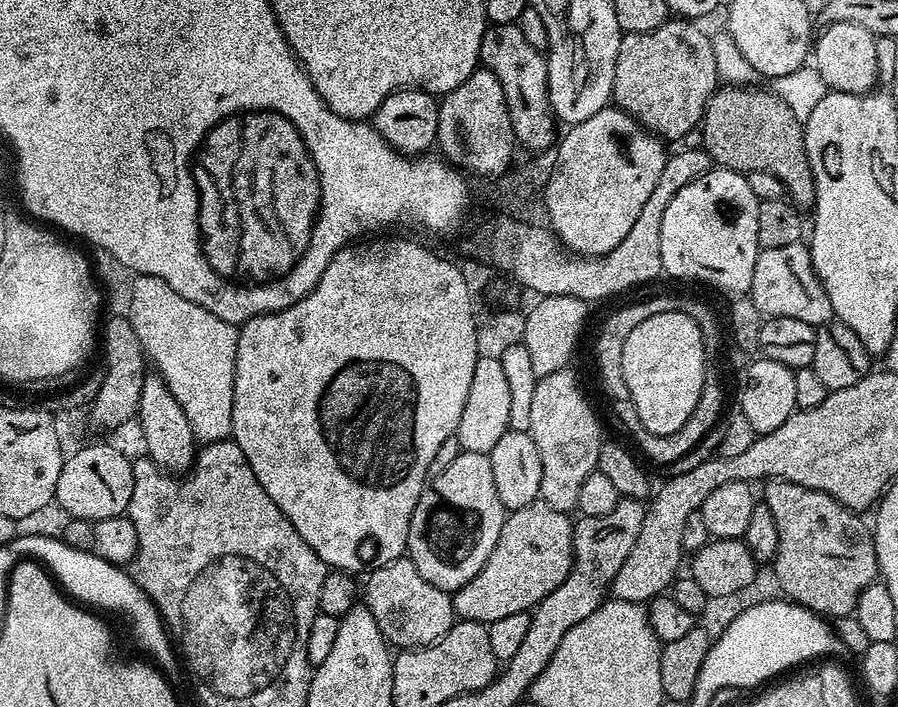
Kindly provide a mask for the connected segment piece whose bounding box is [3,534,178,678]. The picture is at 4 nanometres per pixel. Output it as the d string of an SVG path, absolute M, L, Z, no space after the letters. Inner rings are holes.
M20 534L3 547L14 558L31 558L42 562L43 567L51 573L57 585L73 601L84 606L91 606L93 609L105 608L108 612L121 612L128 619L129 626L132 627L132 636L136 639L137 646L145 652L143 655L159 668L165 677L172 678L176 672L176 664L178 668L178 653L168 634L168 629L164 626L164 619L154 606L154 602L121 565L111 564L109 560L103 560L95 552L74 550L74 546L66 546L63 539L56 537L55 540L52 536ZM88 604L93 604L93 606Z

